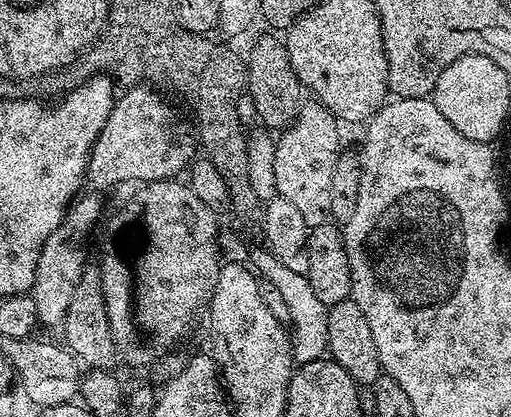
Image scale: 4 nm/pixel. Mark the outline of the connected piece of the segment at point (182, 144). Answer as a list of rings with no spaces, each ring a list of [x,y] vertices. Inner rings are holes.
[[[131,86],[124,92],[127,93],[114,101],[109,118],[93,146],[87,163],[86,183],[111,188],[130,180],[146,182],[178,177],[178,172],[188,167],[192,156],[191,140],[183,133],[174,110],[150,86]]]

